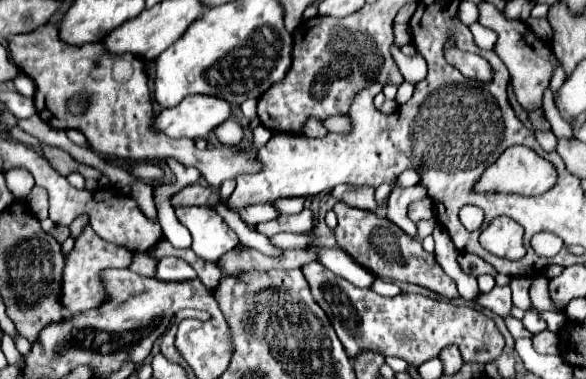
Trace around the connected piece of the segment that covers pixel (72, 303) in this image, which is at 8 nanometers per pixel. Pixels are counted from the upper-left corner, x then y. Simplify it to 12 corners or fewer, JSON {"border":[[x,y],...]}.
{"border":[[87,225],[67,255],[61,303],[69,313],[101,307],[101,271],[125,269],[133,251]]}

